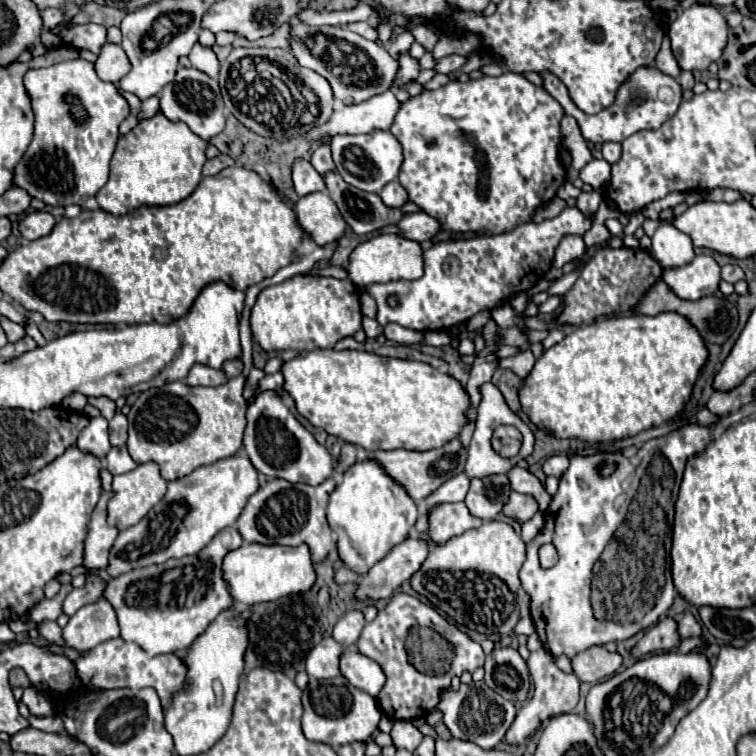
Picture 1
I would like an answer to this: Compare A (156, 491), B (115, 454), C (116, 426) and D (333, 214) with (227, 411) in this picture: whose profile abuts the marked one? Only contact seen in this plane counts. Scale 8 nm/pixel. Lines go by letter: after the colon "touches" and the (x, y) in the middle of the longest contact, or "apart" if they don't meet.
A: touches (158, 468)
B: touches (131, 456)
C: touches (127, 429)
D: touches (321, 246)

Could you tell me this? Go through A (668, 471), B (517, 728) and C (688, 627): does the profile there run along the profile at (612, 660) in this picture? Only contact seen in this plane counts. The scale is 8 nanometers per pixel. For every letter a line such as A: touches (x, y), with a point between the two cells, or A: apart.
A: touches (586, 649)
B: touches (578, 677)
C: apart

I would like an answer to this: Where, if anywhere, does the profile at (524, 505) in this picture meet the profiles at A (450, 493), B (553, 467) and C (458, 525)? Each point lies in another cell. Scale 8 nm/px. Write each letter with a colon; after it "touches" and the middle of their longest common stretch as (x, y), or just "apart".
A: apart
B: apart
C: apart

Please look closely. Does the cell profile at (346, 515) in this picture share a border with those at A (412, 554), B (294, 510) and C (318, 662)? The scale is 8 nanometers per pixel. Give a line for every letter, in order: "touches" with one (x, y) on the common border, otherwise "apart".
A: touches (386, 554)
B: touches (327, 518)
C: apart

